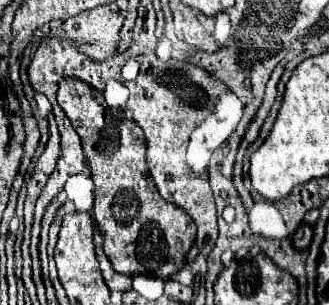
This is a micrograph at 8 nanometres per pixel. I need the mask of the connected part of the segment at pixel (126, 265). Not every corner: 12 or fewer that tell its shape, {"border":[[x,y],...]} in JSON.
{"border":[[60,80],[94,218],[122,274],[172,278],[196,238],[160,198],[144,134],[102,92]]}

